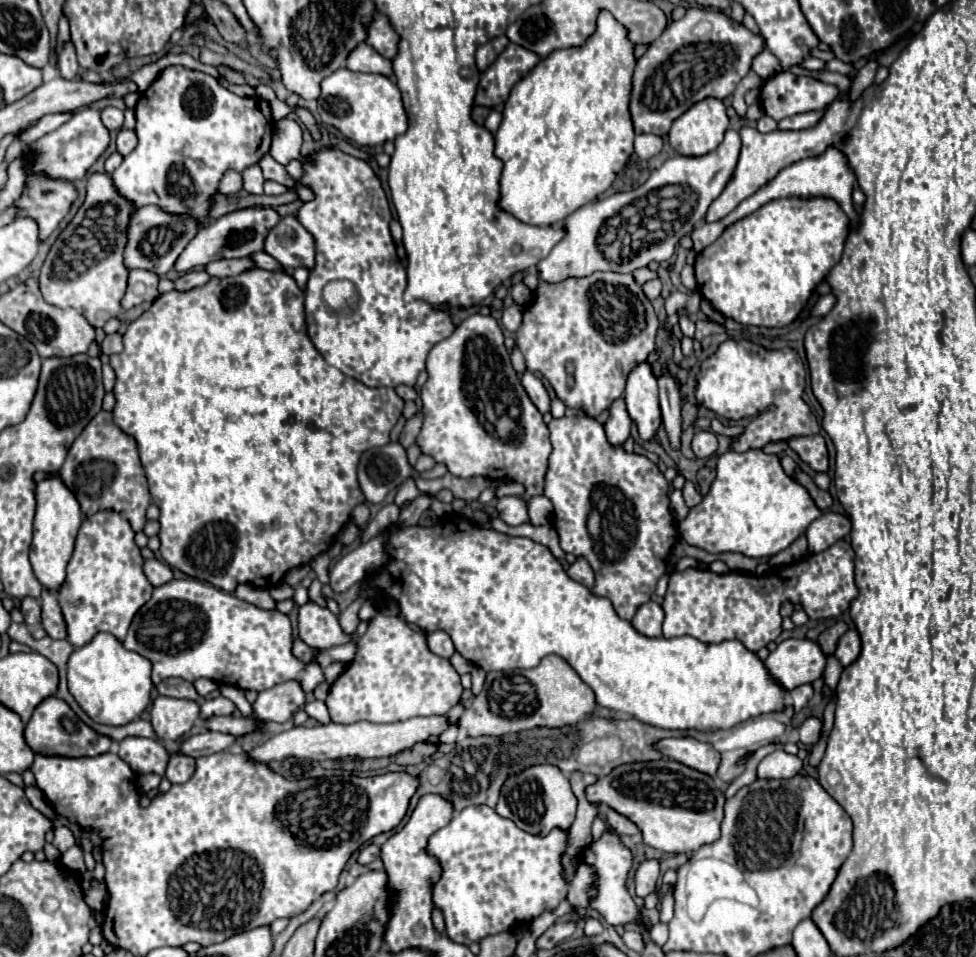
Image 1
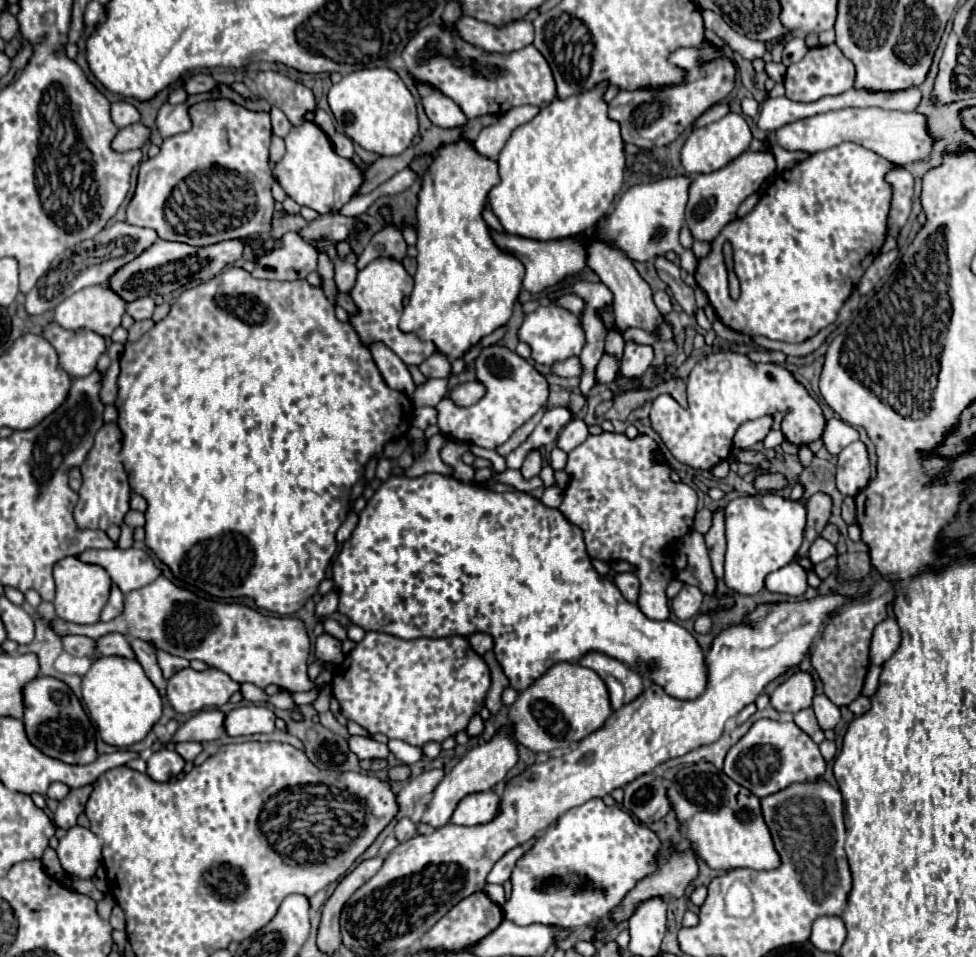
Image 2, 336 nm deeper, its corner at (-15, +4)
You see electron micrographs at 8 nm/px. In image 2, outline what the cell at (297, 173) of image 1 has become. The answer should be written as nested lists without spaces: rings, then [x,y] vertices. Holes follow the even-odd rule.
[[[313,122],[293,126],[285,136],[287,152],[279,164],[275,164],[273,176],[281,182],[287,196],[299,206],[309,206],[319,214],[341,210],[353,196],[357,196],[365,176],[363,170],[351,160],[343,158],[333,150],[327,134]]]

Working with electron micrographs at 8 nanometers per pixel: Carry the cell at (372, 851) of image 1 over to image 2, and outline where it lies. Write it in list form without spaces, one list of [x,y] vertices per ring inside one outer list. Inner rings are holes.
[[[401,818],[395,826],[395,836],[399,842],[405,842],[417,834],[417,826],[409,818]]]

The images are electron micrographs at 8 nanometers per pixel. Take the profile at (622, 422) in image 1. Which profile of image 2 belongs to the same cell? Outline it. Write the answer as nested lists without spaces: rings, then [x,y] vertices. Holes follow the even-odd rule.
[[[625,340],[625,350],[623,350],[623,366],[621,366],[621,374],[625,378],[635,378],[641,376],[653,360],[653,348],[645,346],[645,344],[637,344],[631,340]]]

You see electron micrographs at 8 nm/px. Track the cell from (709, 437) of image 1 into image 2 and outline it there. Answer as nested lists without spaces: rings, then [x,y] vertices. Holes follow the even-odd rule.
[[[763,416],[763,418],[751,420],[751,422],[745,422],[743,426],[739,426],[739,430],[733,438],[735,448],[751,448],[753,444],[765,440],[765,436],[771,430],[771,424],[773,424],[773,416]]]

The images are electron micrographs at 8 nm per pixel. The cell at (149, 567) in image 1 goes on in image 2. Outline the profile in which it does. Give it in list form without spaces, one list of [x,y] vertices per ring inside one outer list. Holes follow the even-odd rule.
[[[111,548],[111,550],[85,550],[77,554],[85,564],[97,564],[107,570],[111,580],[119,586],[123,594],[129,594],[137,588],[151,584],[161,572],[153,564],[151,556],[145,550],[135,548]]]

